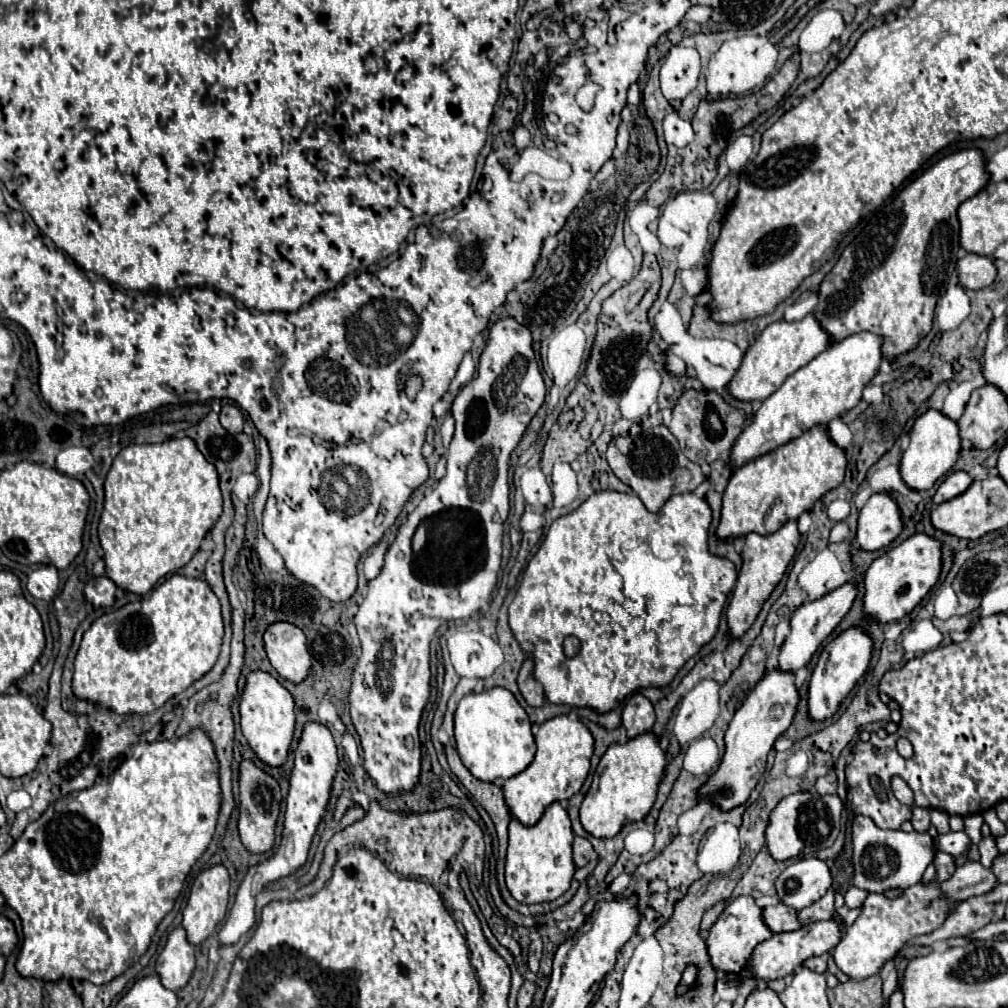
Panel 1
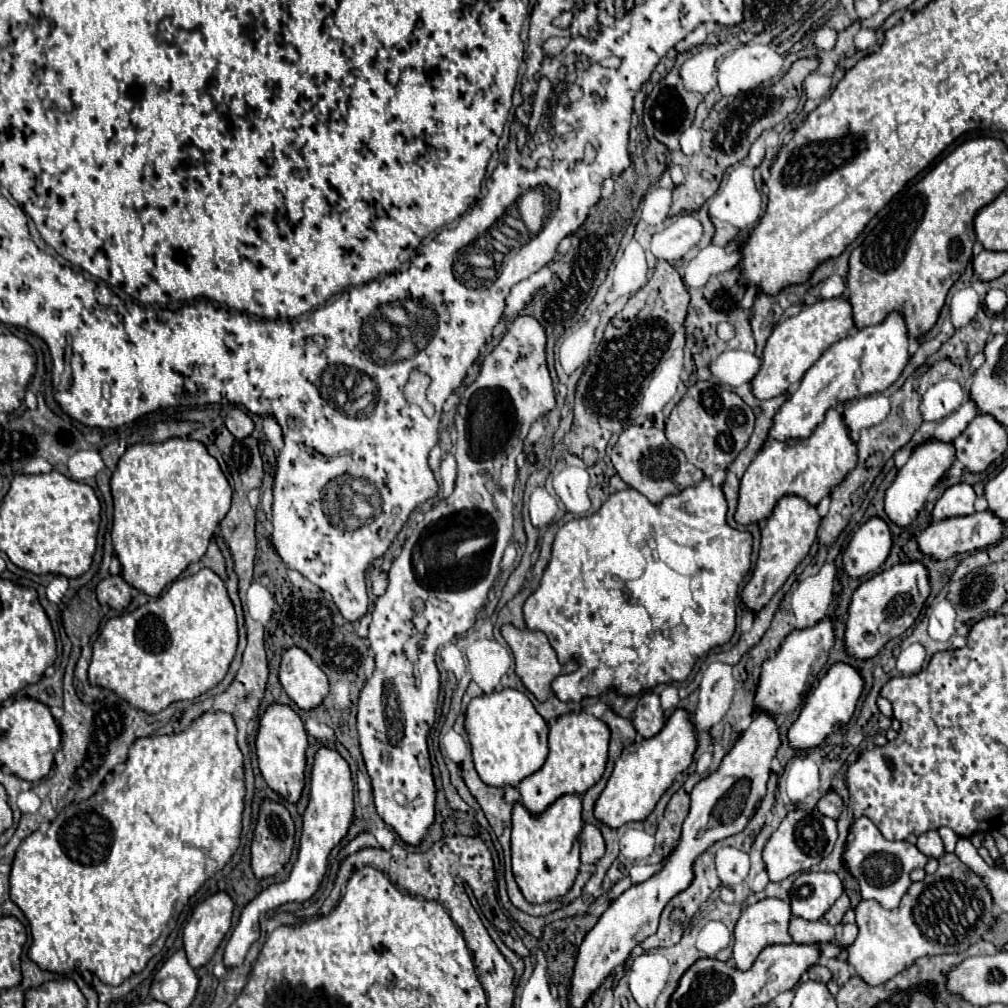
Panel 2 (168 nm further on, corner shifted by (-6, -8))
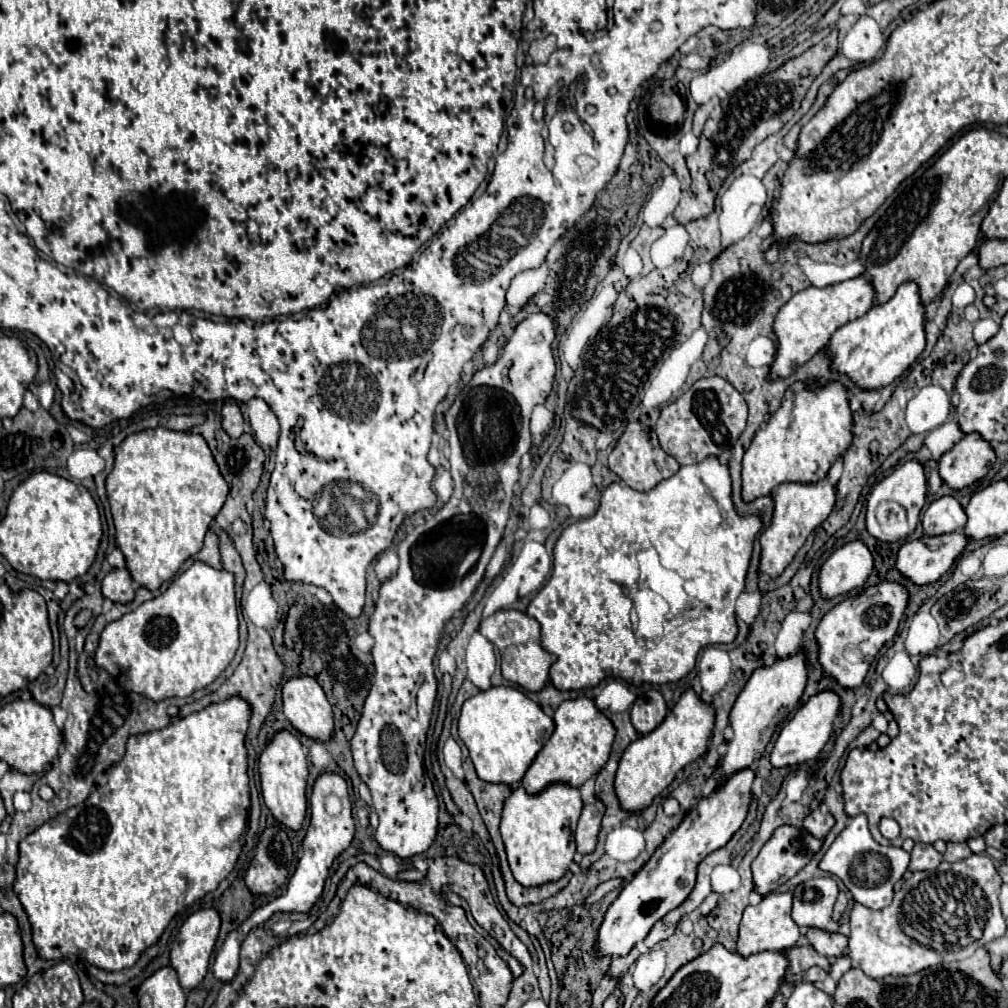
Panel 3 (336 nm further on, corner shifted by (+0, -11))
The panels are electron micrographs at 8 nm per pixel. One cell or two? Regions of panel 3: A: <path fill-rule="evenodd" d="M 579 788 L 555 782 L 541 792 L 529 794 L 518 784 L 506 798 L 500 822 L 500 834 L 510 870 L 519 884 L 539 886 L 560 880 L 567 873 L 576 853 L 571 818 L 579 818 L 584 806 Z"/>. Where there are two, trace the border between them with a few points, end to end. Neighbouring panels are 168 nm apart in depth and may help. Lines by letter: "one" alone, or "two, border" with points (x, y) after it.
A: one

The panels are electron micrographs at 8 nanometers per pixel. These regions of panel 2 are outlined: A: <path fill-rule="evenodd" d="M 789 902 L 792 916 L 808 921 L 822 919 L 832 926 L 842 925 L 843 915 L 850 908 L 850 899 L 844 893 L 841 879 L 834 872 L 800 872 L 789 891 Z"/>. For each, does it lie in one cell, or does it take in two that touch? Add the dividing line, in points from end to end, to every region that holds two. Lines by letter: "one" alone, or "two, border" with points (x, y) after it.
A: two, border (843, 891), (822, 915), (822, 918)

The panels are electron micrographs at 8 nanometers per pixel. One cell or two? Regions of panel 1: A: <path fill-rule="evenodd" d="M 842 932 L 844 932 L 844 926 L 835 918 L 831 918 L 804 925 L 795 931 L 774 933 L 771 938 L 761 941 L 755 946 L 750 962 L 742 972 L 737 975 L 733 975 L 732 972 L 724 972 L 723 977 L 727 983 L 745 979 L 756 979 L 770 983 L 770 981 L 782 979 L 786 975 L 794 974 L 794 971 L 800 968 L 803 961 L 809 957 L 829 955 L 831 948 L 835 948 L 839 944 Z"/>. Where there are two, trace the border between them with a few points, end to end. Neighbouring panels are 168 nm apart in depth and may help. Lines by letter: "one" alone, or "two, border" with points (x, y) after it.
A: one

